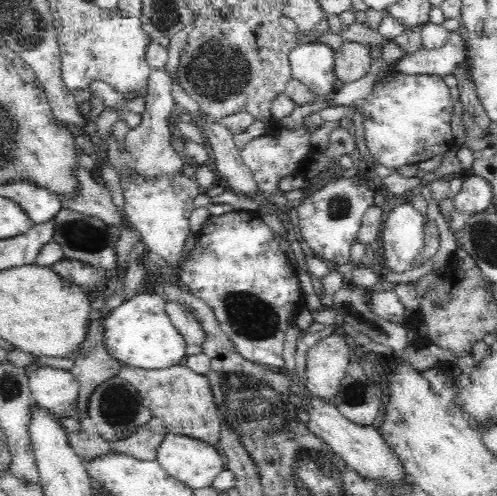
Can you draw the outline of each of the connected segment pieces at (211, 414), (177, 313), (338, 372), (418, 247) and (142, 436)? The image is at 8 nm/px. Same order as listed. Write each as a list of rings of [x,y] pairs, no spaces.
[[[183,363],[151,371],[123,366],[117,375],[138,389],[144,405],[152,411],[153,416],[164,422],[166,432],[189,436],[218,450],[221,417],[206,375],[190,370]]]
[[[166,299],[164,308],[168,318],[187,345],[202,346],[205,335],[196,317],[184,305],[170,299]]]
[[[336,332],[310,346],[306,356],[306,394],[333,399],[353,359],[347,340],[336,336]]]
[[[391,201],[382,228],[384,268],[388,274],[415,270],[425,246],[424,217],[412,205]]]
[[[142,425],[122,440],[109,441],[109,445],[114,453],[127,454],[138,460],[156,461],[157,448],[163,438],[147,425]]]

